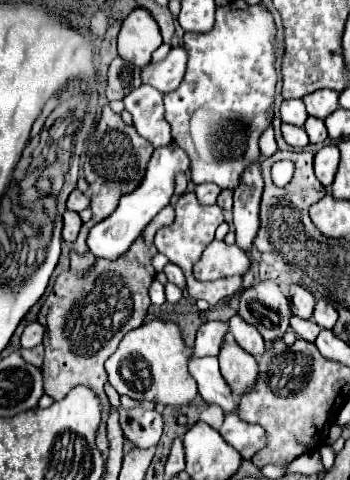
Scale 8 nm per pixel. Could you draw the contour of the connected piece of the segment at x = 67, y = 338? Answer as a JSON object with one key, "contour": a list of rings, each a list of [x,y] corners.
{"contour":[[[143,234],[139,236],[139,240],[135,240],[135,244],[131,244],[131,248],[119,258],[119,260],[95,260],[95,264],[91,266],[91,270],[87,270],[85,276],[79,276],[71,270],[63,270],[57,280],[55,280],[55,286],[51,290],[51,294],[47,296],[45,304],[45,338],[43,338],[43,344],[45,344],[45,362],[43,362],[43,376],[45,376],[45,394],[49,394],[53,400],[61,400],[69,393],[69,390],[73,390],[75,386],[79,384],[85,384],[85,386],[91,386],[99,398],[101,398],[101,404],[105,408],[103,412],[103,420],[101,420],[101,426],[97,430],[97,446],[99,450],[105,450],[109,446],[109,440],[107,440],[107,416],[109,416],[109,400],[107,400],[107,394],[103,390],[105,382],[107,382],[107,372],[103,368],[105,360],[117,350],[121,338],[133,330],[133,328],[139,328],[143,322],[145,322],[145,316],[147,316],[147,310],[151,306],[151,300],[149,300],[149,286],[155,278],[155,270],[153,270],[153,256],[157,254],[157,248],[155,246],[149,246],[145,244],[145,238]]]}

